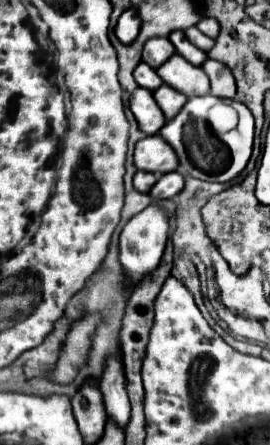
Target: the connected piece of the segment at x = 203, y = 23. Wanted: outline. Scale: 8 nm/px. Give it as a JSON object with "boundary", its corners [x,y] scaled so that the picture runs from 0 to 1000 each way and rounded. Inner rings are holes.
{"boundary":[[[744,40],[744,45],[730,49],[730,63],[737,63],[752,76],[781,81],[781,85],[796,85],[796,81],[811,76],[811,49],[804,49],[796,40]]]}

